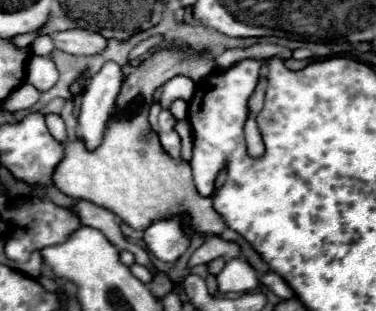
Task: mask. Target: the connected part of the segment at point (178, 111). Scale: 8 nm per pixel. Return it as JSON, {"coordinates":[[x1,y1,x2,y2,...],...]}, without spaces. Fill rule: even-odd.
{"coordinates":[[174,100,174,102,168,106,168,110,172,112,172,116,174,116,176,120,184,120,184,118,188,116,188,104,186,104,184,100]]}

